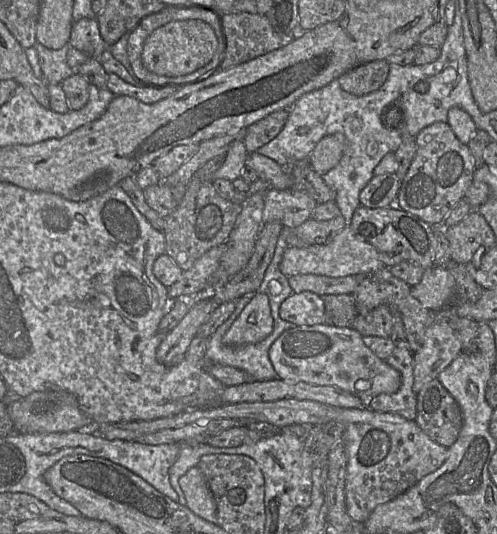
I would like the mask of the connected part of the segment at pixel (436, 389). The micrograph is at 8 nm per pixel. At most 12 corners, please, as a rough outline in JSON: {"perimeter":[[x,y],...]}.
{"perimeter":[[438,378],[416,394],[415,422],[449,448],[463,425]]}

